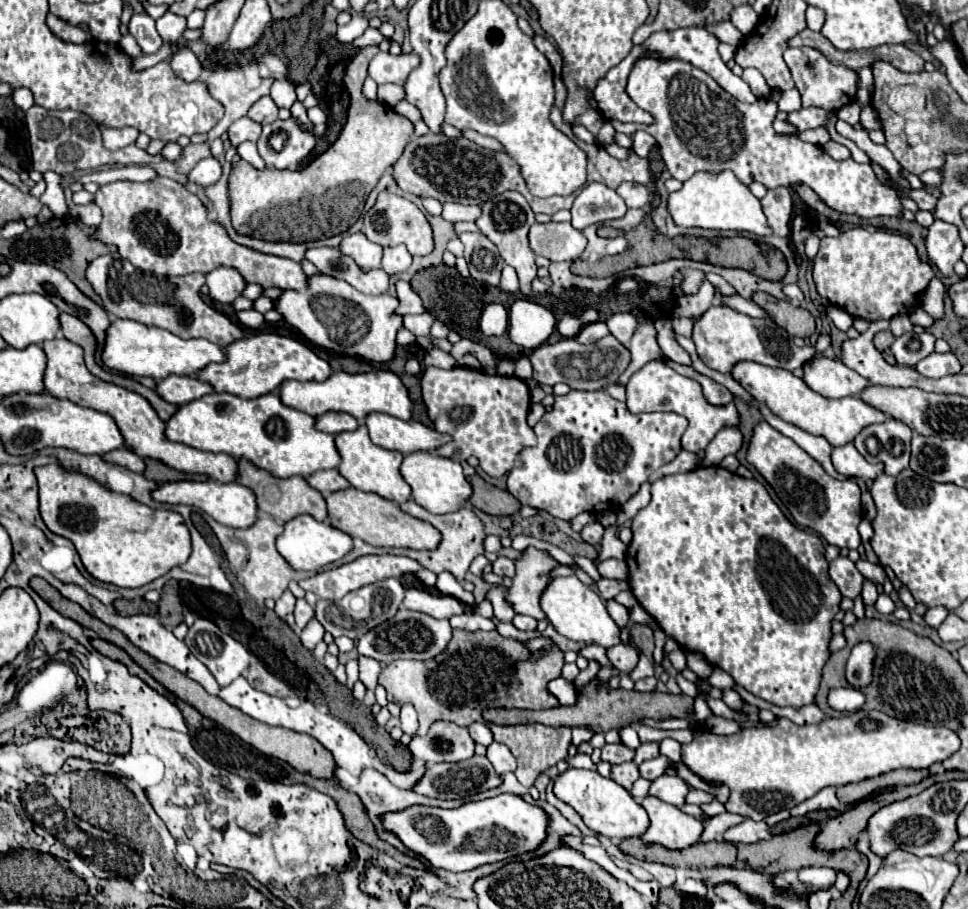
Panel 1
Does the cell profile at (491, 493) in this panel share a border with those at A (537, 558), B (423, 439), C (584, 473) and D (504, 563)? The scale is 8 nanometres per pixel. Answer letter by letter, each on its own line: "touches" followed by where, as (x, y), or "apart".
A: apart
B: apart
C: touches (514, 496)
D: apart

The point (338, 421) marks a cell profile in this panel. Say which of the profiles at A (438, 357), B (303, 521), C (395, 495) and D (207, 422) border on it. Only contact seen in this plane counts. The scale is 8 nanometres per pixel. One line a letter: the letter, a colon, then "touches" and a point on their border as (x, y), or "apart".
A: apart
B: apart
C: touches (348, 430)
D: touches (321, 430)

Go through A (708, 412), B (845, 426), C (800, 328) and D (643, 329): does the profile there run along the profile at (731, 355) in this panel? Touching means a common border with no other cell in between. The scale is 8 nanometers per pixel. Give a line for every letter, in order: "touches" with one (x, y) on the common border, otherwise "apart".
A: apart
B: touches (761, 364)
C: touches (780, 326)
D: apart

